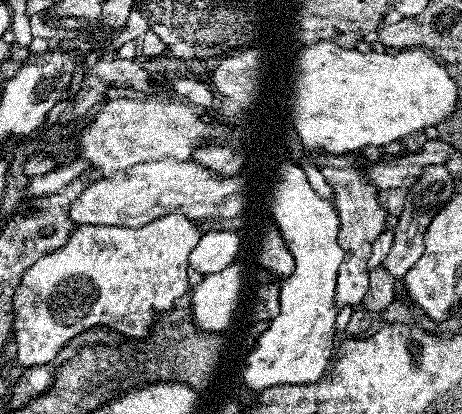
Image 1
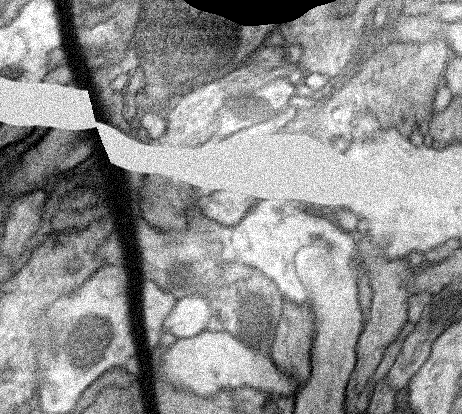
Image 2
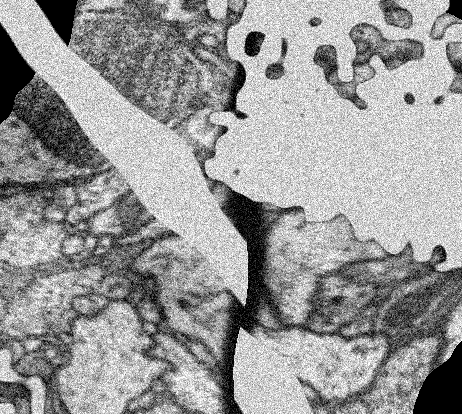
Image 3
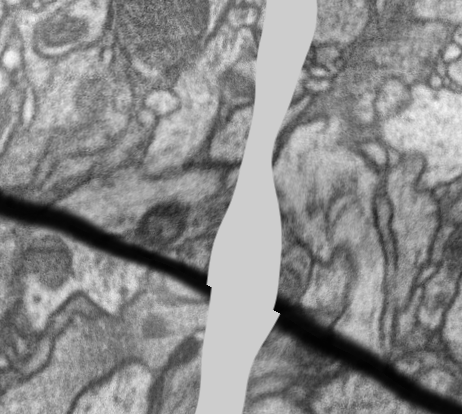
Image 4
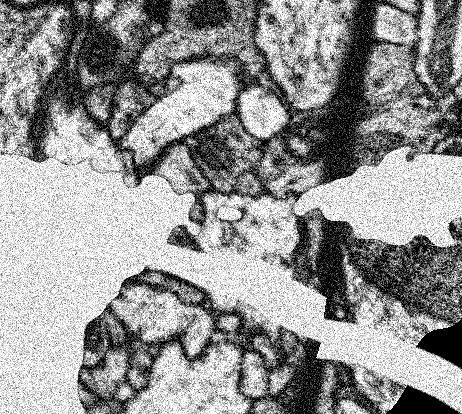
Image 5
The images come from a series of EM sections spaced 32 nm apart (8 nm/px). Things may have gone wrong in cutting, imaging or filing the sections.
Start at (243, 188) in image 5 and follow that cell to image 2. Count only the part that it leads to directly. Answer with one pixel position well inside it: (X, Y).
(234, 271)

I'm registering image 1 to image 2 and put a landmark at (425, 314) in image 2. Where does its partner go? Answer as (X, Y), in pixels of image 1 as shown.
(407, 207)

